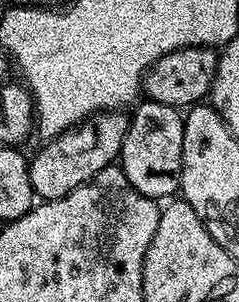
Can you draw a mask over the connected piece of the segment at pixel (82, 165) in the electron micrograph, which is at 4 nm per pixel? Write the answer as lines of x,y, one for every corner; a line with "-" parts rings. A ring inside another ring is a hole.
109,111
95,114
91,119
80,122
76,128
68,129
66,132
61,133
59,137
51,138
45,144
48,146
40,150
36,158
33,156
28,166
33,194
44,201
57,201
66,195
70,195
70,191
82,187
94,175
98,175
98,171
102,171
107,165
113,164
119,158
120,148
127,130
128,117
120,111

